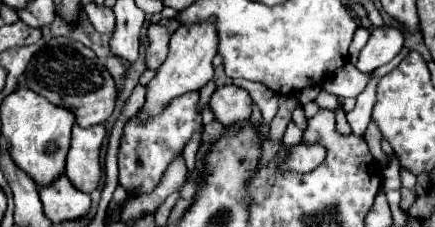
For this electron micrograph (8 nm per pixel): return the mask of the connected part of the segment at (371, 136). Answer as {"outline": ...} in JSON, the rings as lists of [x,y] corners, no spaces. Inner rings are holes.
{"outline":[[[370,123],[370,125],[368,125],[368,129],[366,129],[366,133],[364,133],[364,139],[366,139],[368,147],[370,147],[370,153],[380,161],[380,165],[382,165],[382,167],[386,167],[386,165],[388,165],[388,163],[386,163],[386,153],[384,153],[384,151],[382,151],[382,147],[380,147],[382,133],[374,127],[374,123]]]}

